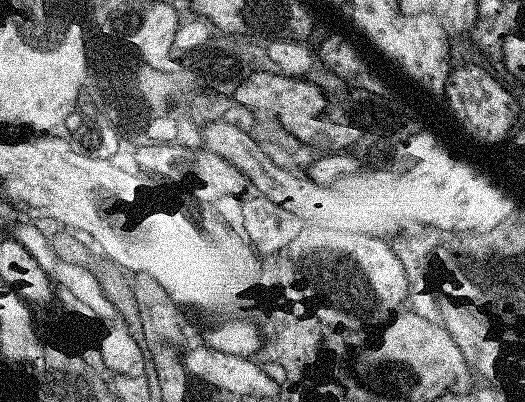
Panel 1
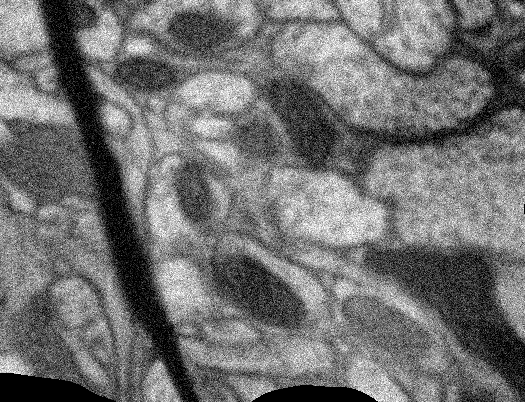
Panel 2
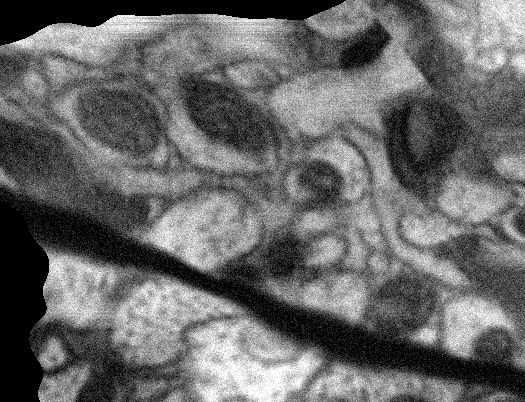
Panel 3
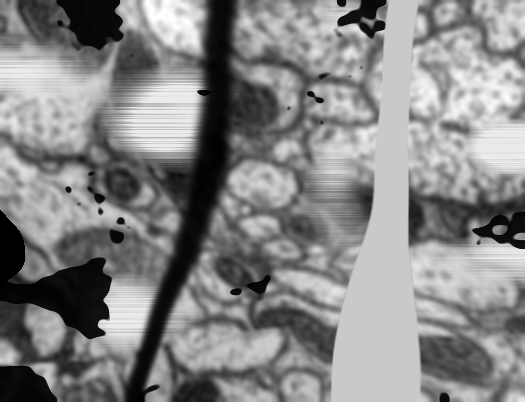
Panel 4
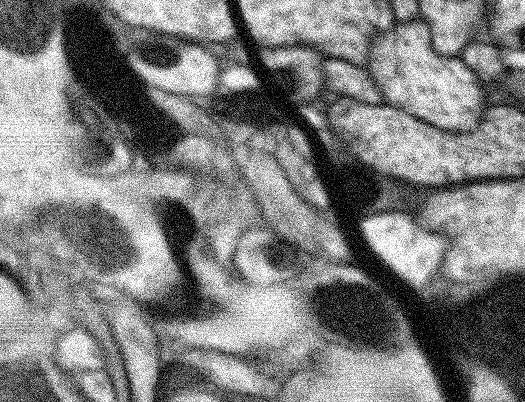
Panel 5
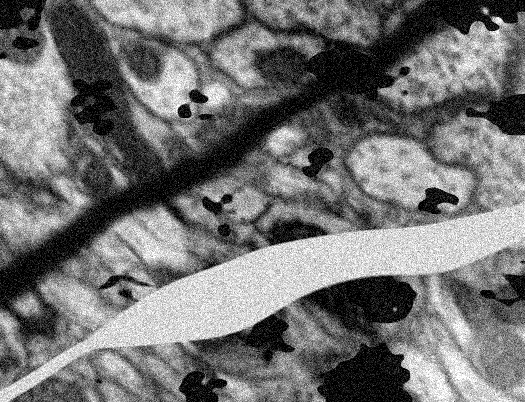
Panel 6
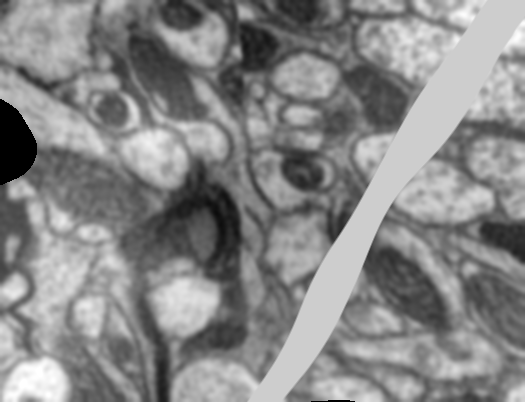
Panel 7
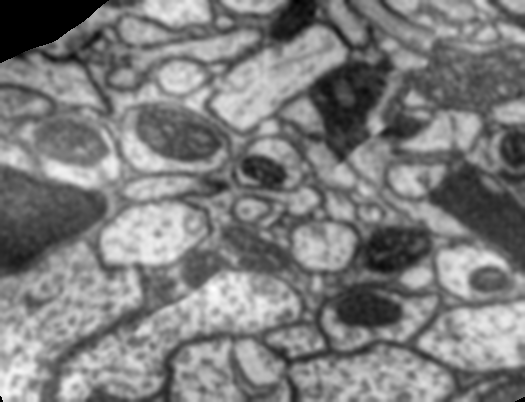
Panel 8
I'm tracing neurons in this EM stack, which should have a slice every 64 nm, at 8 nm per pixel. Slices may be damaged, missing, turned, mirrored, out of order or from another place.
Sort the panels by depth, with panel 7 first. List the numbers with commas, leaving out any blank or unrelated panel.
7, 3, 2, 8, 4, 5, 1, 6

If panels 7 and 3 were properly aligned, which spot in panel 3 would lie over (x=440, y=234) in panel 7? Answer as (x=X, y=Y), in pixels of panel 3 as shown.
(x=185, y=184)

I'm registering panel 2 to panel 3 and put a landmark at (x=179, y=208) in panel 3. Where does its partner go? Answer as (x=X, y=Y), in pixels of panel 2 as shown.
(x=329, y=243)

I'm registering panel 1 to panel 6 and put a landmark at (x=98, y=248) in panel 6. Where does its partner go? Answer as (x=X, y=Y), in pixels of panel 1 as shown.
(x=103, y=239)

